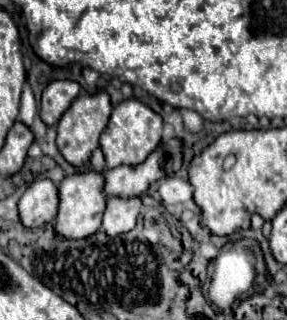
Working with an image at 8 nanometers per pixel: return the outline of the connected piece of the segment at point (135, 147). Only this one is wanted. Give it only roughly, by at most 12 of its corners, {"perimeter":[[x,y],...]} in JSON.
{"perimeter":[[138,99],[114,107],[100,137],[106,167],[138,165],[162,117]]}

